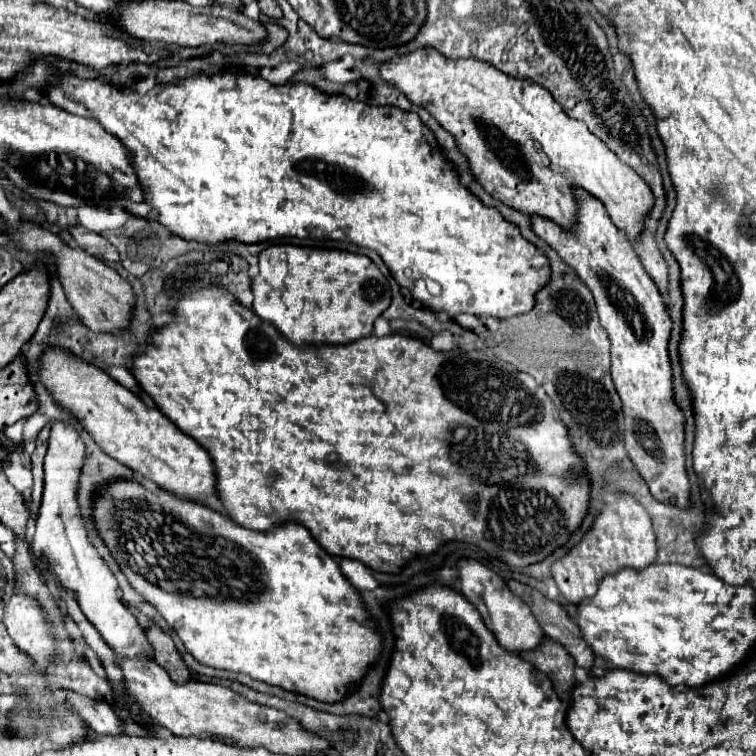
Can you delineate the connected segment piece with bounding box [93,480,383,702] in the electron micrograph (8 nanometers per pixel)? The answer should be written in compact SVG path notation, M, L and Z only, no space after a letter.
M129 480L111 482L109 486L105 486L99 492L99 496L93 498L93 502L95 502L93 516L97 522L97 530L103 536L111 554L115 556L117 564L121 566L123 574L127 576L129 584L161 612L161 616L167 620L167 624L171 624L171 628L175 628L177 636L183 640L187 652L191 652L195 656L195 660L199 660L201 664L211 666L211 668L223 668L223 670L231 670L231 672L249 674L253 680L261 680L261 682L279 686L289 692L301 692L301 694L315 698L319 702L341 702L357 688L357 684L367 674L369 666L373 666L379 660L379 656L383 652L383 644L377 634L375 622L369 618L367 610L363 608L359 590L345 578L345 574L339 568L339 562L331 554L327 554L315 542L315 538L309 536L309 530L305 526L287 522L267 534L261 534L257 530L247 530L247 528L239 526L231 518L207 508L205 504L175 498L173 494L169 494L165 490L161 490L159 494L153 494L143 484L135 484Z

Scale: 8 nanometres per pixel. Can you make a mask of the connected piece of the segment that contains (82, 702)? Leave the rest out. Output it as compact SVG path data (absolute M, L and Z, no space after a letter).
M65 692L67 704L71 704L81 718L97 732L103 736L121 736L123 734L123 722L115 714L115 710L103 702L103 700L91 700L87 696L81 696L77 692Z

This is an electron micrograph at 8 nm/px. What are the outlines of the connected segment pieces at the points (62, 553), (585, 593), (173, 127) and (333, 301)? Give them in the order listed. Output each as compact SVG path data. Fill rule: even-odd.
M55 422L51 428L49 450L45 456L45 486L41 508L35 520L35 536L31 542L31 554L45 558L49 570L61 580L61 584L77 594L77 604L87 620L99 630L101 638L111 650L127 658L153 658L151 644L147 642L145 630L137 624L135 616L123 604L119 596L119 584L111 568L99 558L99 552L91 546L85 530L85 522L77 504L79 474L85 460L85 442L77 428L67 422Z
M617 494L611 504L595 518L593 528L585 534L579 546L575 546L567 556L557 560L551 568L551 574L569 604L581 604L585 598L597 594L601 578L615 574L623 568L645 570L655 562L655 532L651 518L639 502L629 494Z
M217 72L209 76L197 76L189 80L181 80L181 86L167 84L155 86L149 96L137 96L137 92L129 88L113 88L107 82L99 80L81 80L75 76L65 76L61 82L61 90L75 102L83 102L89 112L99 120L99 124L117 136L127 150L131 152L131 162L139 174L139 182L145 190L147 204L159 210L159 222L175 236L197 240L197 242L227 242L235 240L241 244L257 244L279 236L297 236L297 238L315 238L315 240L345 240L353 242L363 248L375 250L385 266L389 268L391 276L401 288L407 288L415 300L427 306L433 312L445 312L449 316L459 316L463 312L481 316L481 318L511 318L529 312L535 306L535 294L549 282L551 266L543 250L535 244L527 242L519 228L507 222L495 208L487 208L481 204L465 186L459 182L459 174L455 174L455 166L443 158L443 150L435 142L435 134L423 126L415 112L403 112L395 106L373 106L359 100L349 100L343 94L325 94L311 84L305 82L291 82L283 86L273 86L259 76L231 74L231 72Z
M275 244L265 248L259 254L259 274L257 278L251 282L251 290L253 290L253 312L265 320L271 322L285 338L291 338L293 344L297 346L337 346L337 344L351 344L353 340L365 338L373 332L373 322L377 316L381 316L385 312L385 308L391 304L391 288L387 278L381 274L381 270L367 258L361 254L353 254L353 252L341 252L341 250L317 250L317 248L301 248L301 246L291 246L291 244Z

